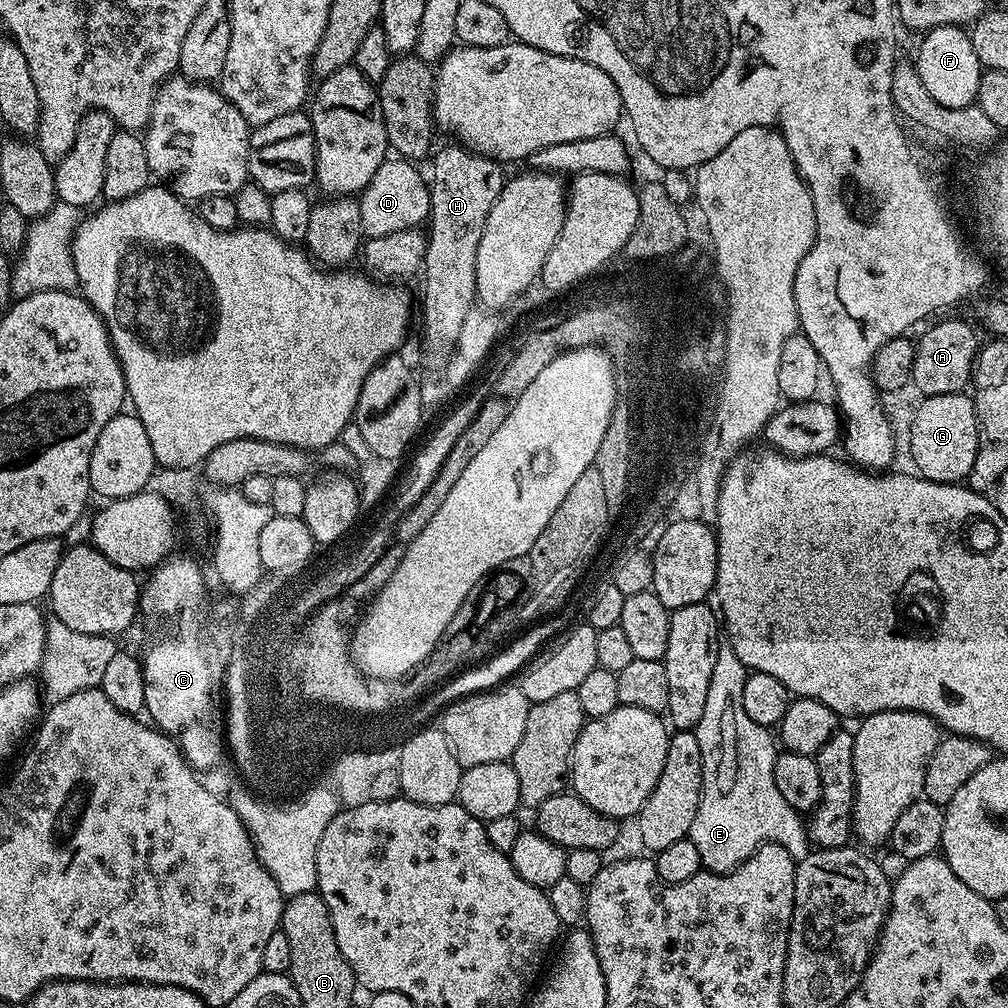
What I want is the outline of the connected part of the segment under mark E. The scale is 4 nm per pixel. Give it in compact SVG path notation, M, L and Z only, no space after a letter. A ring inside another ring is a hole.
M726 642L721 643L714 662L714 674L710 674L706 710L702 710L702 718L694 729L698 747L702 750L702 790L690 838L698 849L700 867L705 872L732 872L743 860L750 858L750 854L754 854L759 844L765 842L782 846L798 862L810 851L808 831L801 813L796 812L790 802L782 798L778 786L774 786L777 741L769 729L758 726L758 722L752 721L746 710L742 710L742 686L746 686L749 671L736 657L732 647Z

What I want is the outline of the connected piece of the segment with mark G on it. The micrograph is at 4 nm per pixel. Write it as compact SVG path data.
M959 392L941 396L924 396L912 416L912 429L908 432L908 452L912 455L912 464L917 473L925 480L939 484L959 485L967 481L974 468L975 455L978 454L979 428L976 421L975 403L961 399Z

